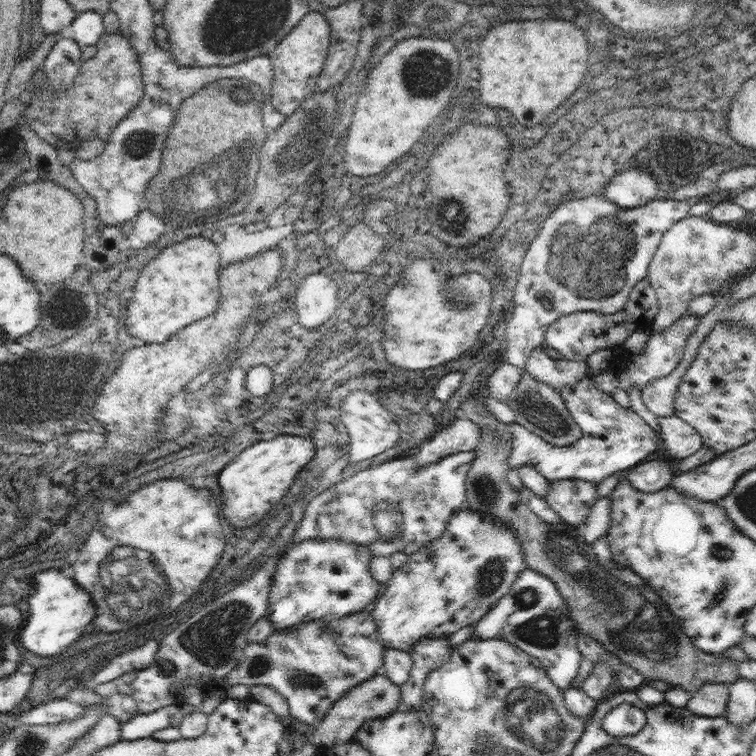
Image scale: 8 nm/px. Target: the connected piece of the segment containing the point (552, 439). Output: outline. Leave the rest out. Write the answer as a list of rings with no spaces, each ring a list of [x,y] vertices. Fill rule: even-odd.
[[[525,370],[517,387],[510,393],[505,403],[514,411],[516,423],[525,426],[530,432],[542,437],[554,446],[568,446],[581,437],[581,428],[568,412],[561,392],[547,382],[535,379]]]

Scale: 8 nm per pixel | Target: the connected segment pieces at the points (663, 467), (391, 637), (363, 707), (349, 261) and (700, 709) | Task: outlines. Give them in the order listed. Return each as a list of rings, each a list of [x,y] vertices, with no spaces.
[[[647,460],[630,470],[627,477],[635,489],[653,493],[668,487],[675,475],[675,468],[668,462]]]
[[[464,507],[450,519],[440,538],[421,546],[409,555],[408,560],[394,569],[390,582],[382,588],[371,613],[377,624],[380,643],[387,648],[410,652],[412,646],[423,638],[448,639],[464,626],[475,625],[490,612],[500,598],[509,593],[513,582],[525,569],[524,553],[513,530],[493,518],[481,516],[482,512]]]
[[[382,672],[371,677],[354,689],[348,690],[334,705],[330,707],[326,716],[317,724],[317,731],[312,736],[312,743],[317,748],[332,748],[335,744],[342,744],[351,740],[365,721],[384,718],[398,709],[401,701],[400,688],[390,681]]]
[[[358,222],[356,226],[347,229],[344,238],[337,237],[332,243],[332,258],[344,262],[346,268],[354,272],[360,272],[380,254],[382,246],[384,238],[380,234],[374,234],[366,224]]]
[[[708,682],[700,689],[694,690],[691,695],[686,708],[693,714],[715,718],[727,712],[729,686],[726,684]]]

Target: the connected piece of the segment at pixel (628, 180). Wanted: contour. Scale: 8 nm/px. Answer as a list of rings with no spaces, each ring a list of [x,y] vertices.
[[[622,172],[612,178],[606,196],[617,206],[634,208],[651,202],[658,190],[656,180],[648,172]]]

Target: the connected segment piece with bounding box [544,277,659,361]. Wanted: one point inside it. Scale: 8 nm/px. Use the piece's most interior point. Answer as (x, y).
(576, 335)

